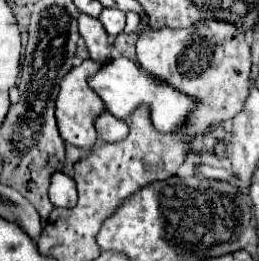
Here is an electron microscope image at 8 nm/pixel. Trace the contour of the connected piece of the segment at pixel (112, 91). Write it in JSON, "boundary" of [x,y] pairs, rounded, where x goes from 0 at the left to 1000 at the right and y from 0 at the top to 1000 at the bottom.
{"boundary":[[[440,218],[409,234],[386,272],[340,303],[340,326],[409,395],[409,418],[479,464],[502,448],[502,425],[517,425],[517,410],[564,395],[587,425],[587,471],[610,487],[610,502],[672,502],[672,487],[703,487],[703,471],[718,471],[718,441],[734,441],[734,410],[749,410],[749,387],[718,379],[718,364],[687,364],[687,349],[664,333],[579,303],[579,287],[548,280],[541,257],[494,218]]]}

